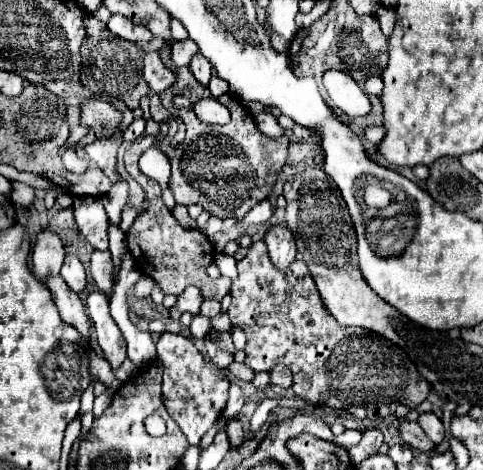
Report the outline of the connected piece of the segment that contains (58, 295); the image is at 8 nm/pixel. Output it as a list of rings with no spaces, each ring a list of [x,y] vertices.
[[[47,275],[43,279],[43,283],[49,287],[61,319],[71,323],[73,327],[77,327],[77,331],[81,331],[81,335],[85,335],[85,339],[89,339],[91,337],[91,323],[89,323],[87,309],[85,309],[83,301],[79,299],[79,295],[67,287],[67,283],[61,275]]]

